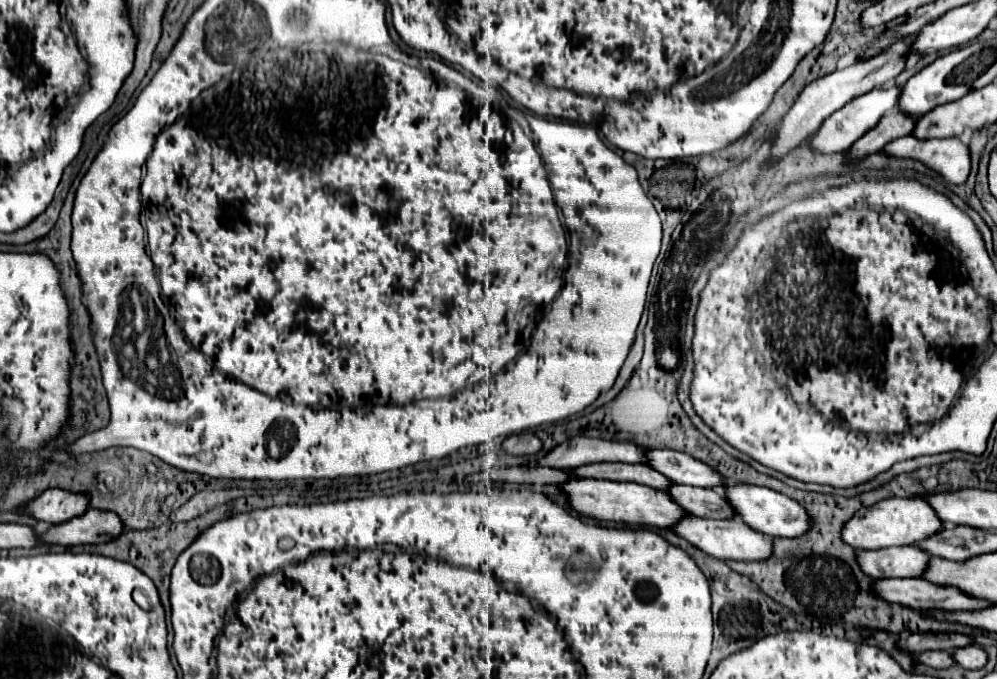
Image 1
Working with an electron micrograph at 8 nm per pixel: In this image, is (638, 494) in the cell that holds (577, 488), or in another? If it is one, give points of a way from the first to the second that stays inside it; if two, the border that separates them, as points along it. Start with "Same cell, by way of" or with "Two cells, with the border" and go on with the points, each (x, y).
Same cell, by way of (608, 487)

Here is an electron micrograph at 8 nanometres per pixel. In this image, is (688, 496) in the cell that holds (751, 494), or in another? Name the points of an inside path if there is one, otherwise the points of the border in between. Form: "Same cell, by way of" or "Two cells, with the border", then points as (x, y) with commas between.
Two cells, with the border (722, 489), (724, 497), (727, 498), (728, 503), (732, 506), (732, 509), (735, 510), (735, 516)

